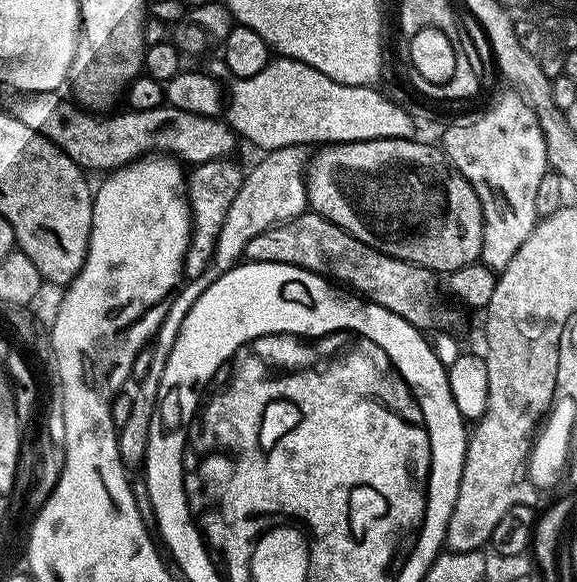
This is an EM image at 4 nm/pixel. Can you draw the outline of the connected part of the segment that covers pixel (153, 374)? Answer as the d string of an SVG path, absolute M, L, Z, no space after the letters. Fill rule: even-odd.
M281 147L275 151L265 152L261 156L263 159L251 171L245 172L240 189L236 193L236 197L232 199L232 205L228 207L224 225L214 246L214 258L211 259L210 266L200 277L190 279L169 300L168 306L170 308L167 309L166 316L163 317L162 324L158 327L158 332L155 330L152 335L152 350L150 351L152 366L149 367L144 381L136 384L138 392L133 392L132 413L129 415L128 421L124 421L124 425L117 428L120 457L126 455L126 447L134 447L134 451L138 451L138 455L146 457L150 422L158 404L160 377L164 377L164 365L168 361L168 353L172 353L172 345L176 345L180 325L184 325L184 317L188 317L188 309L192 309L192 305L196 305L200 293L204 293L204 289L208 289L208 285L219 279L224 272L231 271L233 267L238 266L246 254L248 241L252 241L252 237L256 237L256 233L264 233L268 229L277 227L280 223L287 223L290 219L295 219L296 216L307 210L304 157L302 159L299 153L298 147Z

